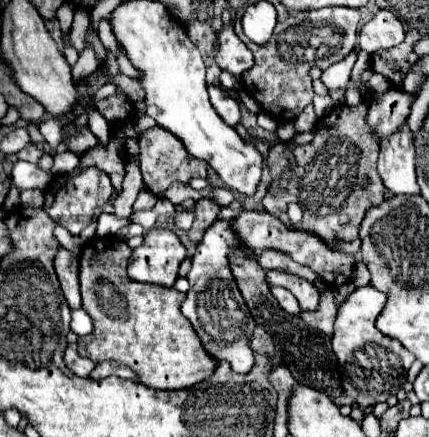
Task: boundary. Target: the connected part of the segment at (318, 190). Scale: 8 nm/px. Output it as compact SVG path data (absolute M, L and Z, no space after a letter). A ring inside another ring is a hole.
M363 99L359 105L337 105L333 107L325 117L321 117L315 125L315 137L311 145L319 147L315 155L309 153L307 145L301 145L293 149L297 167L293 169L293 177L289 181L287 189L279 187L281 173L289 169L289 159L285 155L285 143L279 143L271 147L267 165L271 169L273 183L263 199L265 211L279 217L285 225L293 227L287 217L287 205L299 203L303 209L303 219L299 225L301 231L313 231L321 239L325 239L327 245L331 245L337 251L343 253L357 253L361 247L359 239L359 225L367 213L369 207L379 205L383 201L383 183L377 173L377 153L379 153L379 141L369 131L369 125L365 123L365 115L369 109L369 101ZM361 179L365 179L365 187L361 187ZM341 215L349 215L349 221L341 221ZM345 231L345 239L337 233Z

